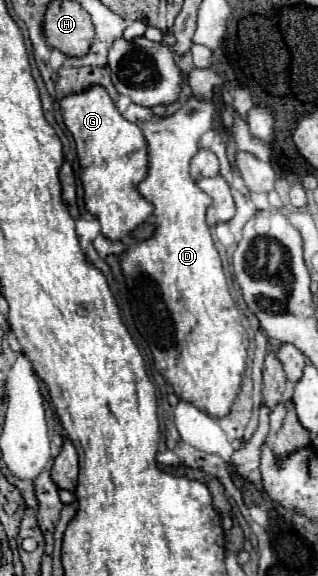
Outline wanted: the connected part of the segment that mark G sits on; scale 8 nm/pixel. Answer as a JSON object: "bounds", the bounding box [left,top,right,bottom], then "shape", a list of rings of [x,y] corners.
{"bounds":[61,85,153,239],"shape":[[[91,85],[81,93],[63,97],[61,115],[75,139],[87,211],[99,219],[105,237],[121,239],[129,235],[153,213],[153,205],[137,191],[137,183],[147,175],[147,143],[143,131],[117,111],[107,89],[101,85]]]}

